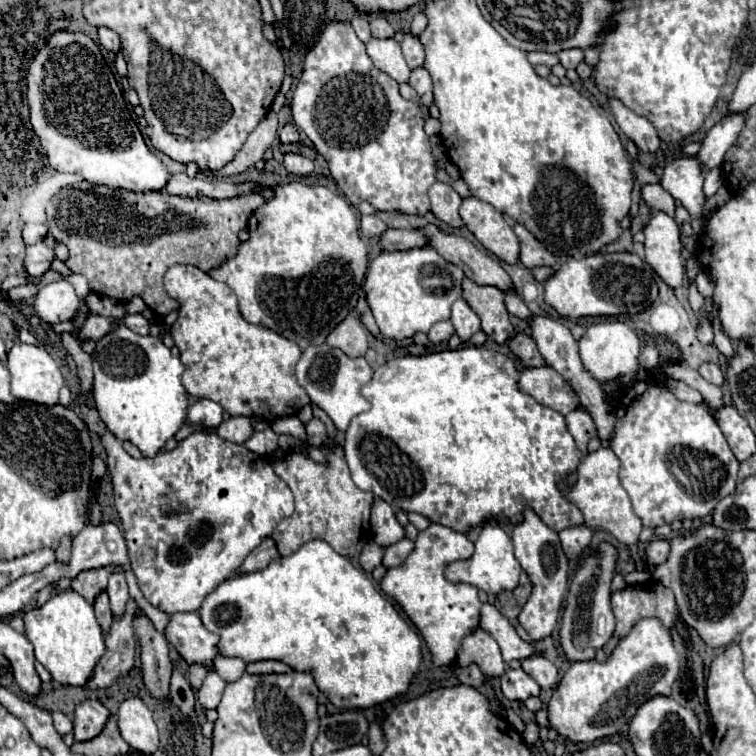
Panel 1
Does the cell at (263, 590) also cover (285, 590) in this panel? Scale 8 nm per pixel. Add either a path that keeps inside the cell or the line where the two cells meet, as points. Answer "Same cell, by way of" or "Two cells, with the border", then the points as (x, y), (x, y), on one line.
Same cell, by way of (274, 591)

